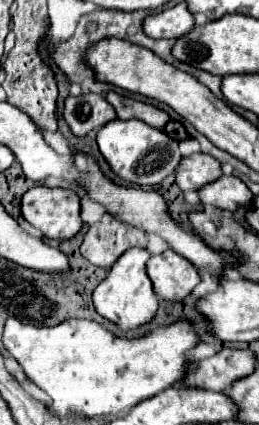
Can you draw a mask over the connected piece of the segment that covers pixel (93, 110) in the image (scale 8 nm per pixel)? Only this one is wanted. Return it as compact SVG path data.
M86 93L78 97L66 97L64 119L74 135L84 137L92 129L100 129L104 123L116 119L112 105L98 93Z

